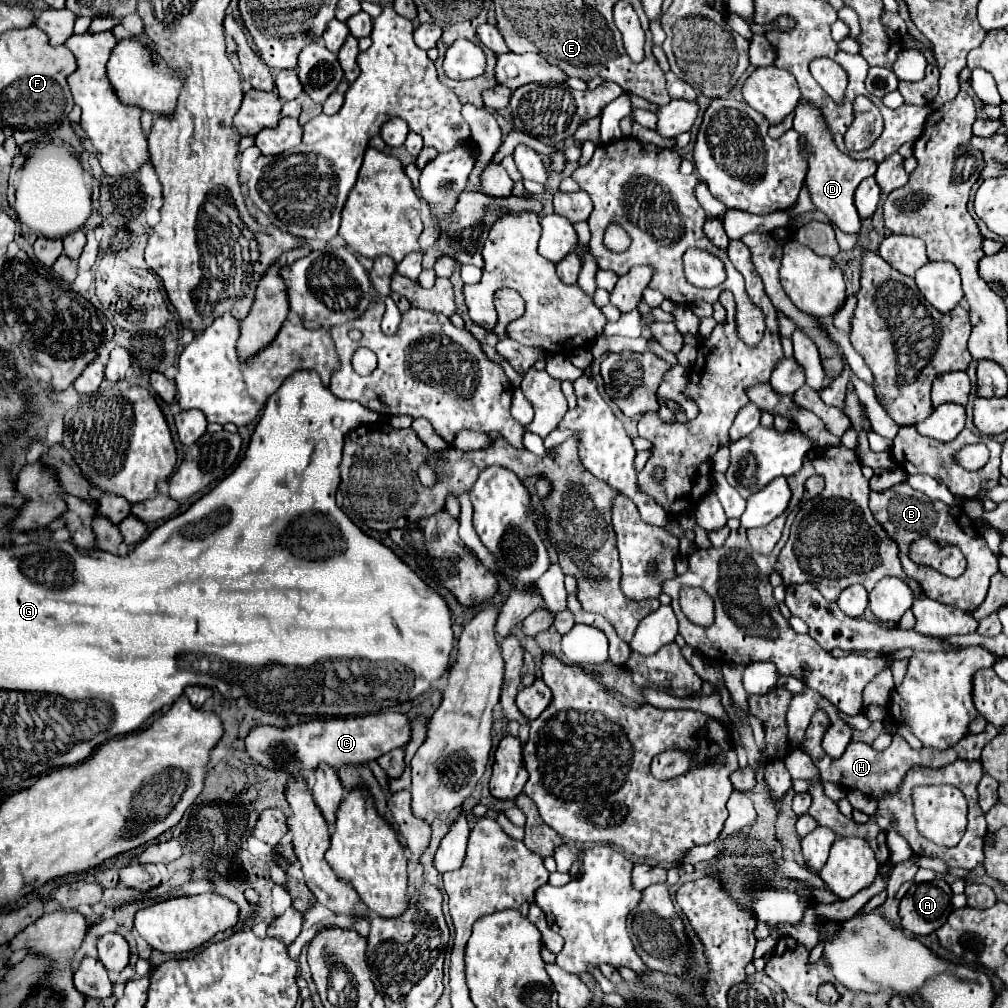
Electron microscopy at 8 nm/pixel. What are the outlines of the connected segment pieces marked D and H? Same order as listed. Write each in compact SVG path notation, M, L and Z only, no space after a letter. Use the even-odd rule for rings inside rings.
M798 104L794 110L793 129L806 138L808 148L808 174L806 184L810 188L810 196L814 206L828 216L828 220L840 228L844 234L858 234L862 228L862 222L858 218L858 210L854 206L854 190L866 176L872 176L876 170L874 162L866 160L852 160L850 156L842 154L834 140L830 138L830 132L824 126L824 120L820 118L818 108L811 104Z
M823 710L815 712L811 719L810 726L806 730L806 742L804 742L804 750L812 756L812 762L816 764L816 768L820 770L820 778L822 780L828 780L828 782L834 782L842 788L856 788L864 794L868 794L870 798L878 798L880 794L884 792L894 792L898 788L898 784L902 782L904 774L916 766L916 764L922 764L922 766L930 766L930 768L940 768L940 766L946 766L950 762L954 762L954 758L966 758L966 760L978 760L980 758L980 752L982 748L998 734L998 730L992 726L992 722L986 722L986 730L980 732L980 734L974 734L974 736L966 736L962 738L962 742L954 744L952 748L948 750L930 750L930 748L922 748L922 750L912 750L908 746L908 742L900 736L900 734L894 734L892 738L892 744L888 750L884 752L876 752L872 746L864 744L864 742L850 742L846 746L846 752L840 756L840 758L830 758L828 754L824 754L824 750L821 747L822 736L824 730L829 726L830 720L828 715Z

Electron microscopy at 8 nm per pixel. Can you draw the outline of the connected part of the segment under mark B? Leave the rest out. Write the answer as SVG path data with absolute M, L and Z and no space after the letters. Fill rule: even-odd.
M896 484L884 492L870 492L870 510L874 518L882 524L882 528L898 542L900 560L902 560L902 566L906 568L906 574L922 584L924 594L928 598L934 598L948 606L958 606L960 610L966 610L966 612L974 612L984 602L988 594L990 576L998 572L998 560L988 548L984 536L978 532L974 520L968 518L968 514L962 508L950 508L940 500L930 500L926 494L912 490L908 484ZM924 536L932 536L938 542L958 546L964 558L968 560L966 572L960 578L948 578L930 566L916 566L910 560L910 546L912 542Z

